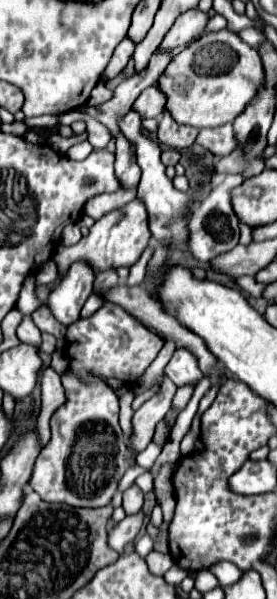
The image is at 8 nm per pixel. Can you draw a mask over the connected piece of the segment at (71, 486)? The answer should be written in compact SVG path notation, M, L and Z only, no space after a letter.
M105 303L95 315L71 323L65 339L69 369L61 375L61 383L67 401L51 417L51 439L35 461L29 485L49 503L103 507L109 505L127 469L125 437L117 421L119 397L107 381L119 379L133 385L161 351L163 339L113 303Z

